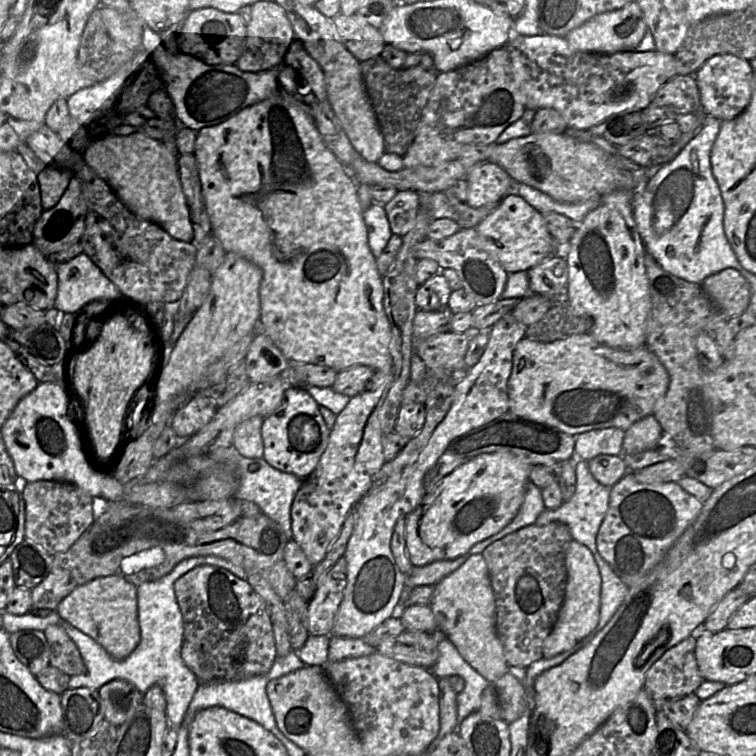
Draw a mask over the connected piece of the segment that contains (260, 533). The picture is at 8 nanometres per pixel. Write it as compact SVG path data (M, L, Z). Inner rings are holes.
M113 502L65 552L52 557L51 570L46 578L31 590L31 611L50 609L55 611L60 602L77 587L96 578L119 576L136 587L145 582L153 582L169 574L182 560L196 556L216 556L240 566L248 573L256 573L266 579L274 592L284 600L296 590L296 578L289 571L284 550L289 540L280 525L261 513L255 517L240 518L236 522L217 531L197 532L185 523L175 519L172 509L134 506L127 502Z

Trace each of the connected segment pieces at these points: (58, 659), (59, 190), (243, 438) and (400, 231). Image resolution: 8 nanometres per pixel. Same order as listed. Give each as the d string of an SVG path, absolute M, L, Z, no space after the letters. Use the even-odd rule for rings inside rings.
M50 625L44 630L49 645L49 664L68 676L86 674L86 667L76 644L58 625Z
M46 166L37 174L43 211L54 207L69 185L72 174L54 166Z
M254 416L240 424L234 430L233 446L246 458L263 457L263 440L261 427L265 417Z
M399 190L383 205L393 234L403 237L415 225L419 211L419 193L413 190Z

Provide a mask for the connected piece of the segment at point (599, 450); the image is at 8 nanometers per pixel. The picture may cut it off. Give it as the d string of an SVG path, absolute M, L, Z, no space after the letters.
M617 427L582 432L575 436L575 457L588 461L601 454L622 455L624 434Z

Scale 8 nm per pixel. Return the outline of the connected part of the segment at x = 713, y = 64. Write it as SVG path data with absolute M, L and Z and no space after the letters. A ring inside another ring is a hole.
M718 54L708 59L694 74L700 94L701 110L721 122L740 115L752 96L754 70L748 60L732 54Z

